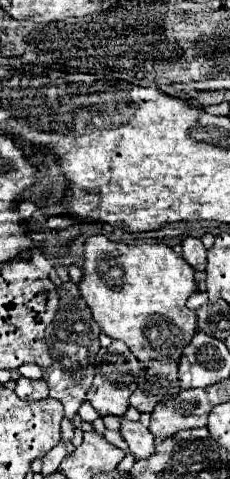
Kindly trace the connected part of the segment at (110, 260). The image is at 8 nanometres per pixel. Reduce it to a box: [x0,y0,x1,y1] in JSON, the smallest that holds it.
[79,236,199,364]

